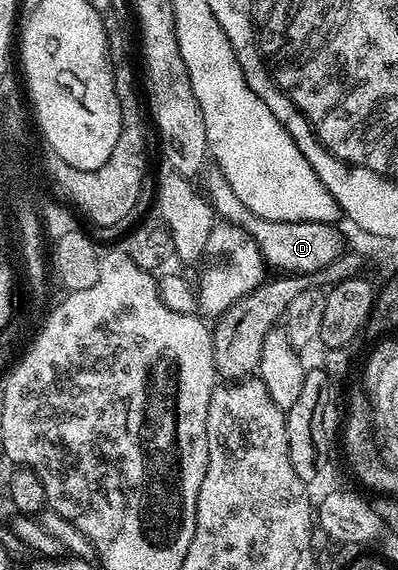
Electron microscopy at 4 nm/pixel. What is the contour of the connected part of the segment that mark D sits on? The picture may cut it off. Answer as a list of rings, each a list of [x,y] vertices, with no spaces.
[[[217,167],[203,168],[200,174],[201,180],[206,180],[205,196],[215,214],[223,222],[237,227],[258,244],[258,250],[262,252],[262,259],[271,270],[281,271],[286,275],[307,275],[306,273],[318,273],[321,269],[328,270],[344,252],[344,238],[333,224],[325,225],[319,221],[269,221],[260,219],[228,187],[228,183],[222,178],[222,172]]]

